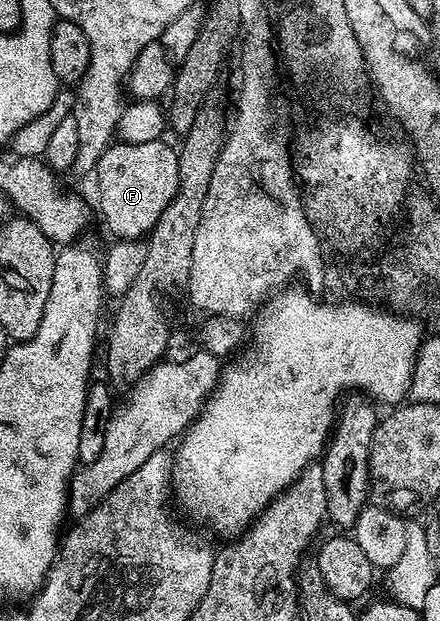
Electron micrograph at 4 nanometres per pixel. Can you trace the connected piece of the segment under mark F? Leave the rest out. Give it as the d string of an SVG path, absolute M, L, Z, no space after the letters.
M161 138L154 141L146 141L143 144L128 144L121 141L111 142L110 148L105 151L98 159L98 165L96 168L96 176L98 175L98 207L102 210L102 219L106 222L108 230L114 234L115 240L119 239L137 239L141 240L143 237L149 236L150 230L156 225L156 221L160 221L160 213L164 213L164 209L168 209L168 205L172 201L172 197L176 197L178 192L178 153L172 146L164 143Z

